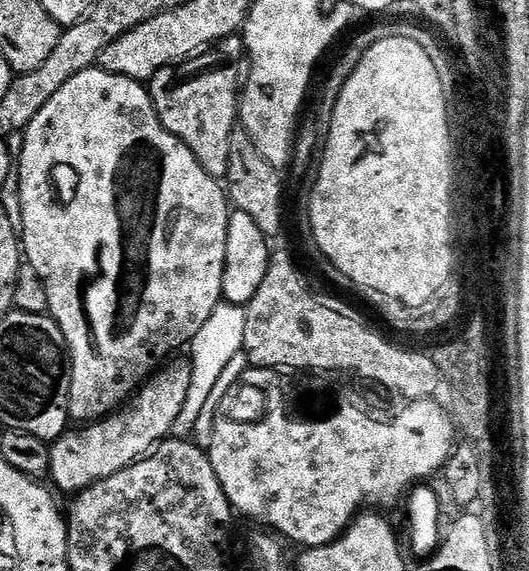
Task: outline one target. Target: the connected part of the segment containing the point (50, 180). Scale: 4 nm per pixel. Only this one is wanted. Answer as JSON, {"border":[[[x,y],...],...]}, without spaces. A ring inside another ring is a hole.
{"border":[[[91,67],[82,69],[74,77],[68,79],[66,83],[36,113],[35,117],[27,123],[24,128],[22,137],[22,154],[16,157],[16,177],[18,173],[18,213],[22,216],[22,225],[20,221],[20,249],[24,254],[25,260],[32,267],[36,267],[36,275],[40,275],[40,279],[44,283],[44,287],[48,291],[48,313],[53,317],[54,321],[60,327],[62,339],[68,354],[68,400],[66,401],[66,412],[71,422],[76,423],[93,423],[106,418],[111,413],[121,409],[131,400],[138,392],[143,384],[139,377],[126,377],[126,373],[144,373],[148,378],[163,364],[161,362],[169,355],[173,349],[189,346],[190,340],[196,335],[196,331],[200,331],[200,327],[204,327],[206,317],[212,313],[217,305],[223,300],[222,295],[222,276],[224,275],[224,267],[226,266],[226,228],[230,222],[231,206],[228,204],[228,194],[220,184],[219,178],[208,175],[208,171],[204,171],[204,167],[200,167],[200,163],[190,156],[188,147],[180,139],[175,137],[166,130],[160,123],[157,113],[154,111],[154,101],[150,98],[147,86],[141,81],[134,81],[131,77],[124,75],[116,75],[110,73],[106,69]],[[114,181],[134,181],[134,197],[125,197],[118,190],[118,185]]]}

